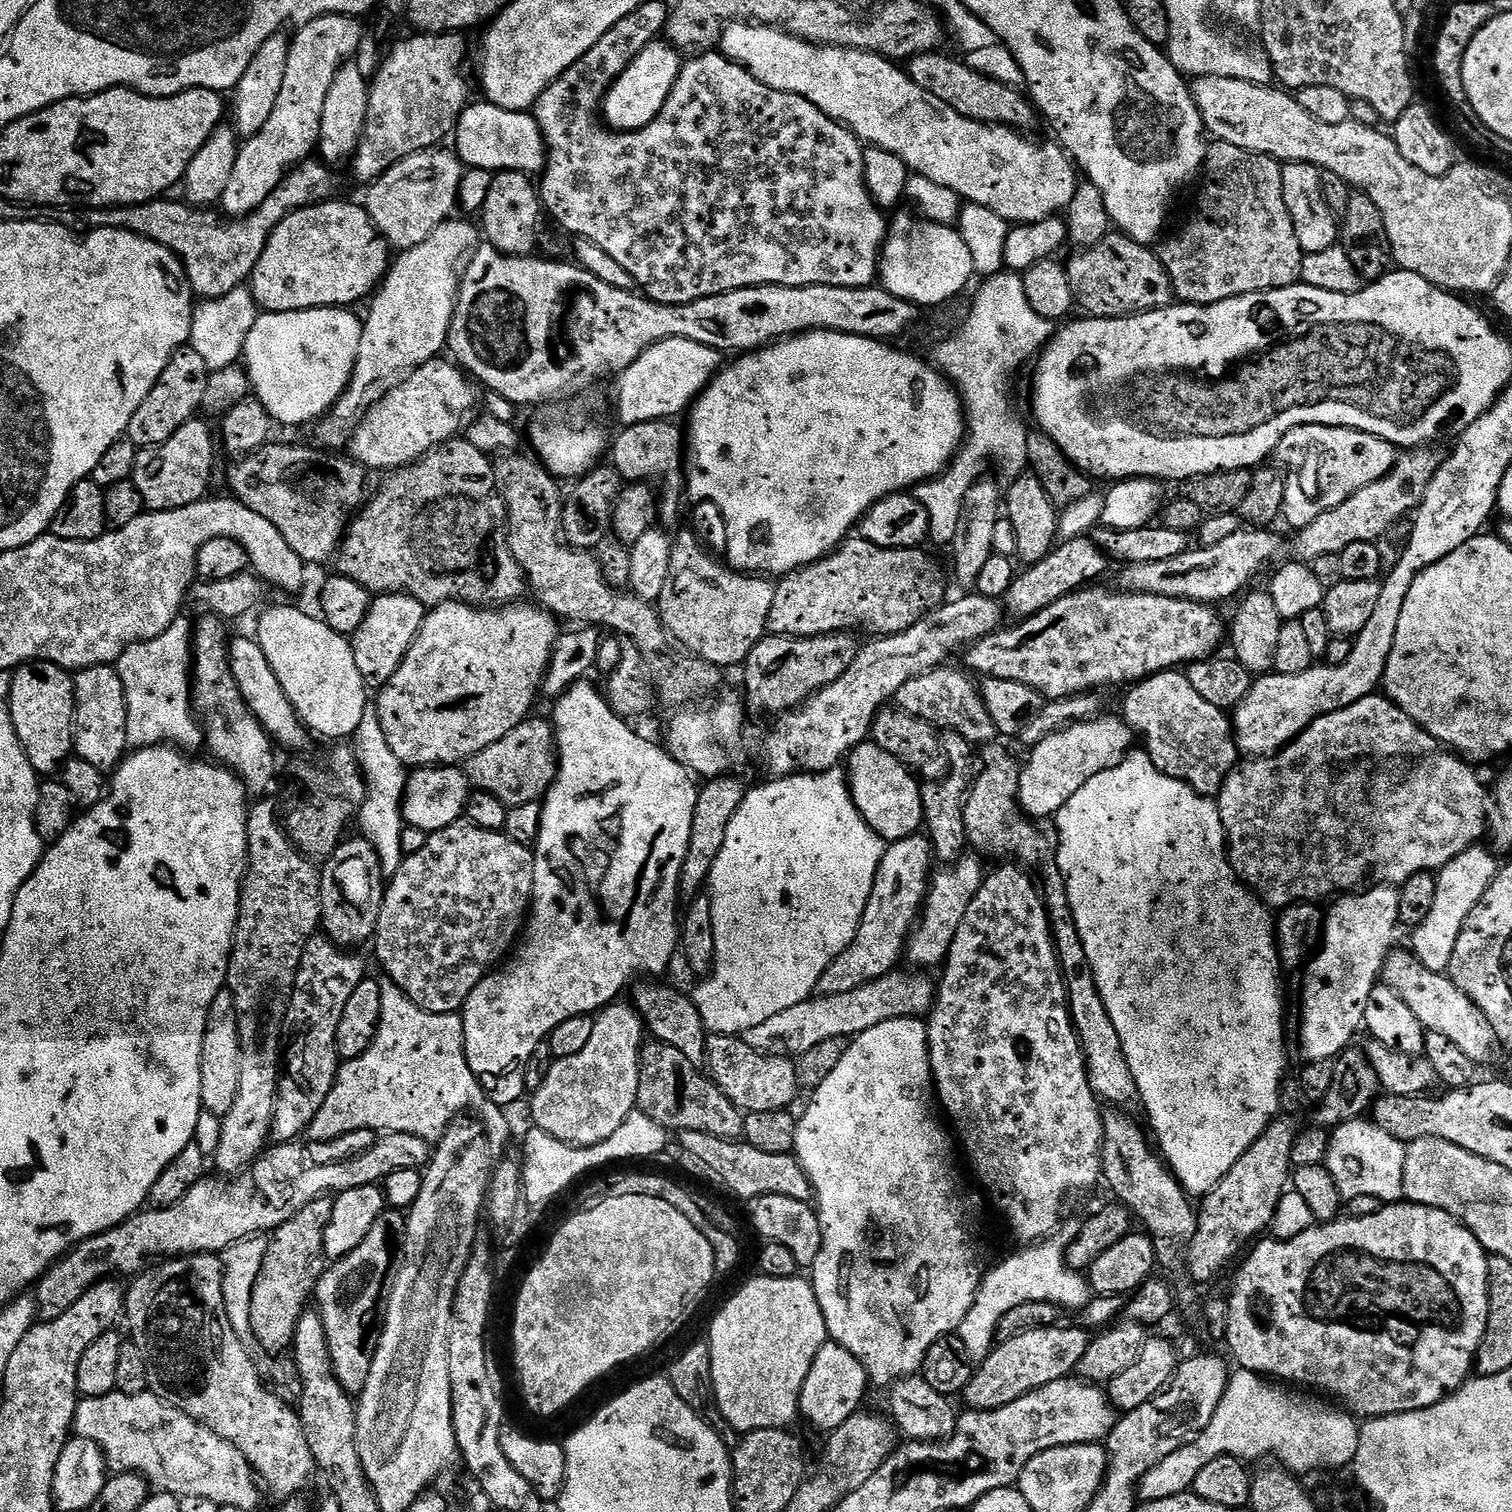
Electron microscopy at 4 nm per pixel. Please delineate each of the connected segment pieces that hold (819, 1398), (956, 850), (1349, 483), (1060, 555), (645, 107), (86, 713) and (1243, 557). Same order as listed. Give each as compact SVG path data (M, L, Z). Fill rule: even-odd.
M829 1342L814 1354L814 1362L810 1365L810 1374L806 1374L806 1382L802 1382L799 1415L808 1424L813 1424L823 1434L830 1434L846 1422L856 1412L861 1411L864 1395L870 1389L870 1381L864 1367L850 1350L842 1345Z
M949 731L948 737L943 737L942 752L952 759L952 773L937 784L924 784L920 797L924 803L924 828L932 845L935 859L941 865L948 866L960 859L966 846L964 834L964 798L966 785L970 780L970 745L957 732ZM964 847L964 849L962 849ZM941 860L941 861L940 861Z
M1303 424L1290 430L1280 439L1280 446L1302 446L1302 444L1318 444L1318 448L1324 446L1324 454L1320 452L1316 472L1322 484L1322 508L1326 511L1346 502L1352 494L1362 490L1367 484L1381 479L1395 465L1398 457L1396 445L1374 434L1366 434L1353 428Z
M1085 535L1075 536L1069 540L1061 539L1046 558L1036 564L1027 565L1017 571L1010 590L1002 597L1002 608L1005 613L1016 616L1017 621L1027 620L1050 606L1058 598L1066 598L1072 592L1079 592L1091 585L1110 565L1109 557L1096 547Z
M648 43L638 54L638 58L634 58L634 62L630 62L630 66L626 66L626 70L612 83L612 89L604 97L603 123L613 132L636 132L654 122L662 106L666 106L672 87L680 78L681 67L681 53L671 44Z
M99 664L79 669L72 676L74 686L74 718L72 719L72 747L81 760L98 766L98 770L111 774L120 766L129 751L126 742L126 694L122 678L115 667Z
M1242 530L1218 542L1218 546L1193 547L1162 562L1130 564L1120 576L1119 587L1130 592L1149 592L1166 598L1198 600L1215 605L1216 600L1228 600L1280 548L1280 540L1272 530Z

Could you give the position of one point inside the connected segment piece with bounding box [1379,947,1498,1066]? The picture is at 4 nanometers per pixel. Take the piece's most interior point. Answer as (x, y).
(1442, 1008)

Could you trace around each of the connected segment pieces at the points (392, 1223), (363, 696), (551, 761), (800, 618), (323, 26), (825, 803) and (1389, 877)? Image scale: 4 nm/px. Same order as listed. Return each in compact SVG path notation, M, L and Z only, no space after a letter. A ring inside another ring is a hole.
M385 1211L370 1228L370 1234L366 1234L362 1240L362 1246L350 1250L350 1254L340 1260L331 1261L316 1283L314 1308L320 1313L322 1326L326 1330L332 1369L338 1382L350 1394L359 1394L366 1386L366 1378L370 1374L374 1348L371 1343L367 1344L368 1315L375 1310L379 1300L381 1303L394 1264L392 1232L403 1233L405 1223L405 1217L399 1211Z
M267 608L259 613L260 625L254 636L305 728L315 735L329 736L332 742L355 737L358 722L370 707L370 692L358 674L349 637L339 636L323 619L311 620L296 608Z
M529 718L514 726L506 738L498 738L498 742L470 757L462 771L475 791L494 794L494 798L513 808L539 801L547 793L557 767L556 733L551 723Z
M849 538L840 547L834 549L829 556L824 556L821 560L815 560L813 564L807 564L804 568L799 568L796 572L789 572L776 584L774 594L774 606L770 606L770 618L768 619L768 632L774 636L825 636L831 632L852 632L861 628L864 632L872 632L873 637L893 636L910 626L914 626L923 617L928 615L934 608L939 608L945 603L944 596L944 572L936 565L936 560L932 556L924 553L923 547L919 548L883 548L874 546L874 542L863 538Z
M319 16L295 29L296 37L293 35L288 45L290 58L286 58L286 79L282 81L282 91L278 93L278 102L274 105L270 119L266 121L266 126L262 126L262 130L258 130L258 134L241 143L236 153L230 182L226 182L226 190L219 202L219 207L224 208L225 217L239 218L254 212L258 206L262 206L262 202L266 202L266 198L270 198L273 190L297 164L303 164L317 151L326 93L330 90L330 82L334 82L334 74L338 74L340 67L355 57L362 37L360 23L359 19L351 16Z
M833 770L793 774L769 779L769 784L760 784L757 788L749 787L734 818L730 818L730 826L726 830L726 842L722 842L722 850L718 850L718 858L708 876L706 888L712 902L716 958L712 961L711 972L699 981L700 985L697 986L696 992L694 991L696 1009L709 1033L717 1036L740 1036L746 1030L754 1030L762 1026L766 1018L774 1018L774 1014L782 1014L782 1010L790 1010L790 1006L798 1006L798 1002L809 999L816 992L818 978L822 978L824 971L848 949L850 942L854 942L860 919L866 910L866 902L872 893L878 866L884 857L886 844L864 821L862 814L854 806L845 777L841 773L839 776L838 773L839 771Z
M1384 694L1367 696L1350 706L1319 716L1303 734L1284 745L1279 752L1248 758L1243 762L1245 764L1238 765L1232 773L1229 771L1223 777L1218 793L1228 860L1236 871L1236 877L1247 884L1265 904L1276 910L1289 908L1291 904L1324 902L1327 896L1348 894L1369 882L1376 886L1399 886L1419 872L1435 874L1442 866L1446 866L1446 862L1458 858L1462 850L1473 847L1486 836L1486 825L1490 820L1490 796L1484 793L1485 785L1477 778L1473 765L1437 744L1428 732L1419 728Z

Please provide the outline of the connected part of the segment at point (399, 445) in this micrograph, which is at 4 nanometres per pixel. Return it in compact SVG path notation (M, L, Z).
M440 363L423 364L419 370L397 384L379 404L365 412L359 423L355 425L350 448L356 451L353 452L355 459L361 461L365 468L369 470L405 468L407 464L419 460L423 453L430 452L433 448L446 444L449 440L461 435L462 429L469 419L468 411L471 410L476 396L468 389L469 377L455 363Z

